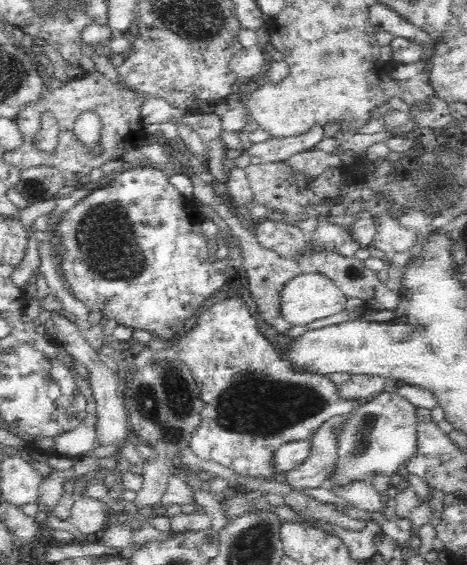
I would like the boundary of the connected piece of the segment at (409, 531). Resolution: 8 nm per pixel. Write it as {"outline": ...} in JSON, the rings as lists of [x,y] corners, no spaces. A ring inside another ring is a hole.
{"outline":[[[336,503],[334,504],[334,508],[353,520],[374,521],[378,523],[381,530],[385,532],[385,536],[389,536],[389,538],[397,541],[397,544],[401,545],[401,547],[407,545],[411,536],[413,536],[412,522],[408,518],[395,517],[387,519],[384,511],[367,512],[367,510],[358,510],[358,508],[353,506],[339,506],[339,504]]]}

